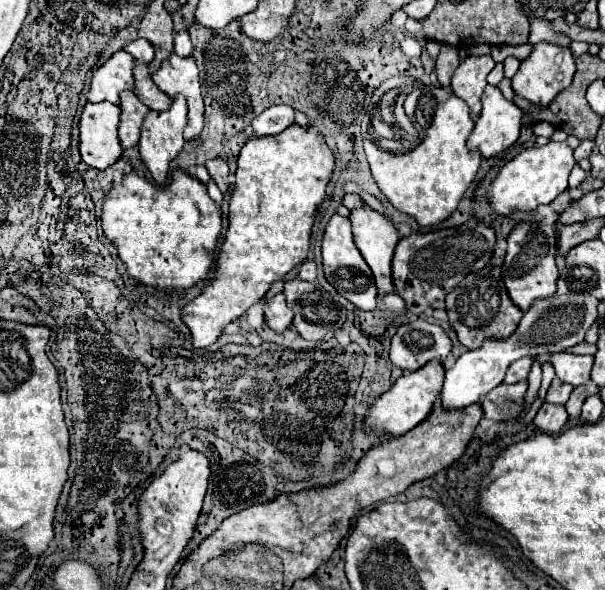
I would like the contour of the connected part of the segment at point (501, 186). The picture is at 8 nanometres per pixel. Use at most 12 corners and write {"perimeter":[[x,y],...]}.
{"perimeter":[[567,142],[519,152],[487,190],[491,212],[551,204],[573,166]]}

